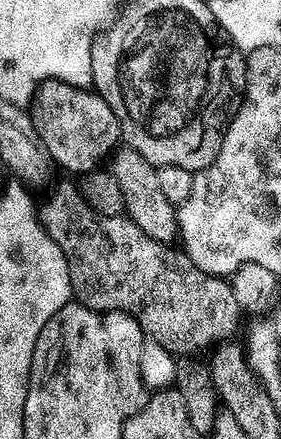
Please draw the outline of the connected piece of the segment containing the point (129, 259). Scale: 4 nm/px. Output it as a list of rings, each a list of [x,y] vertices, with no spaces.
[[[65,181],[49,198],[42,204],[39,209],[41,218],[41,226],[47,231],[47,235],[51,235],[51,239],[55,239],[55,243],[59,247],[59,251],[63,251],[63,255],[67,259],[67,271],[71,279],[71,287],[73,288],[73,297],[76,304],[85,305],[89,309],[95,309],[99,313],[126,313],[131,319],[135,319],[135,323],[139,323],[142,332],[153,341],[159,342],[165,349],[177,355],[189,355],[197,353],[199,349],[205,347],[210,348],[216,343],[226,340],[227,335],[231,334],[243,313],[243,307],[237,302],[237,296],[233,290],[232,284],[224,277],[216,277],[207,271],[199,271],[199,267],[195,267],[195,263],[191,263],[191,259],[180,248],[174,247],[172,244],[164,241],[156,241],[147,235],[147,231],[143,231],[137,224],[124,215],[114,215],[112,213],[102,213],[95,210],[87,204],[81,197],[80,190],[71,182]]]

